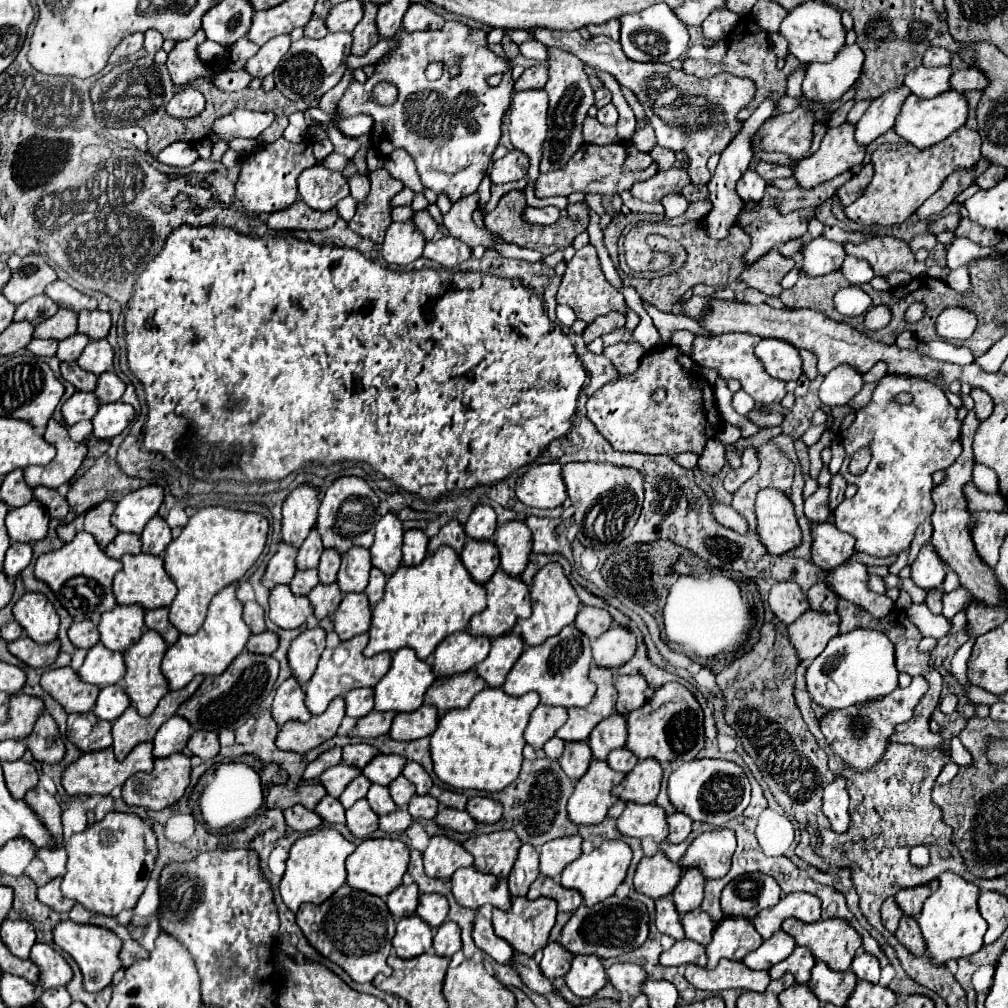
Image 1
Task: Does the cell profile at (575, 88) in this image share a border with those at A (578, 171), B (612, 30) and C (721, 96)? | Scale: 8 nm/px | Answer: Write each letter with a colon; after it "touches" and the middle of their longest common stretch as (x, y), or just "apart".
A: touches (566, 163)
B: apart
C: touches (569, 53)

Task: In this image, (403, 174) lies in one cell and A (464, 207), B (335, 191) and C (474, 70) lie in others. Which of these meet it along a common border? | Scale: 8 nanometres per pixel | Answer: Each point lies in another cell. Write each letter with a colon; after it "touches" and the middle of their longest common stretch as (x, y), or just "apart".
A: apart
B: apart
C: touches (413, 161)

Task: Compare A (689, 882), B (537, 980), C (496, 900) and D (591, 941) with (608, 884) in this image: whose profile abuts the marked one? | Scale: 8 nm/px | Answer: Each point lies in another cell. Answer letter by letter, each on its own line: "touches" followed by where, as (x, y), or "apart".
A: apart
B: apart
C: apart
D: touches (597, 903)

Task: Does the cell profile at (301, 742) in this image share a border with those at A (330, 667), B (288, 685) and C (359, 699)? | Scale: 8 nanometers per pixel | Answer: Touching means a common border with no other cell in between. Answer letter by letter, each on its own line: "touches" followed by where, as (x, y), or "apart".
A: touches (328, 705)
B: touches (297, 719)
C: touches (345, 705)

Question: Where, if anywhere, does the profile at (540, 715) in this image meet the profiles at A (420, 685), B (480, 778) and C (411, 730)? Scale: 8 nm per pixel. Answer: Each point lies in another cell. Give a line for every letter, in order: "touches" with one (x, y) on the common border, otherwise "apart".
A: apart
B: touches (528, 721)
C: apart

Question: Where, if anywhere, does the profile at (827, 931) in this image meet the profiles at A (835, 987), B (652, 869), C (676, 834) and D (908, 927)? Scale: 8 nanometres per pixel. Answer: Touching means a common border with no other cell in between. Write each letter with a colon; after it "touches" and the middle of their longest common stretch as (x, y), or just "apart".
A: touches (831, 967)
B: apart
C: apart
D: apart

